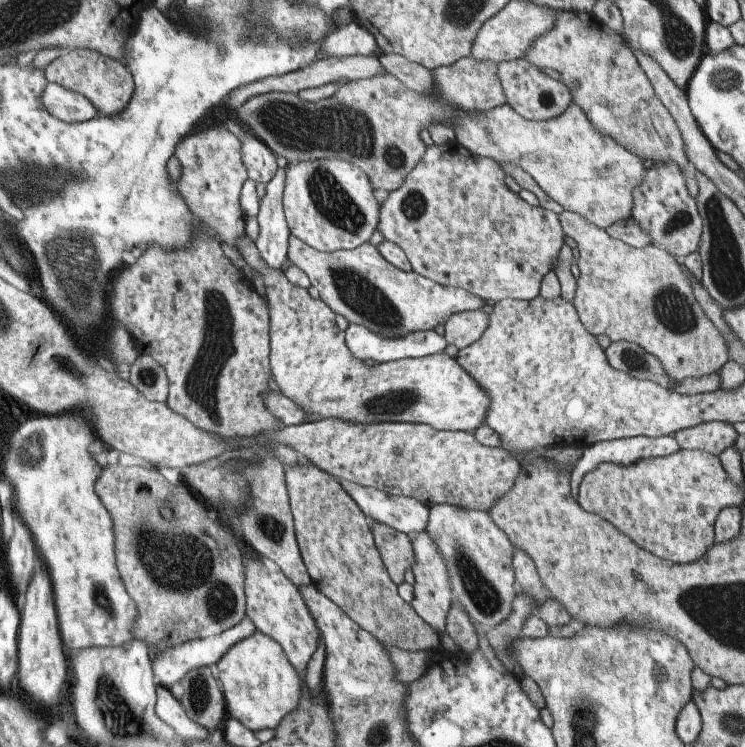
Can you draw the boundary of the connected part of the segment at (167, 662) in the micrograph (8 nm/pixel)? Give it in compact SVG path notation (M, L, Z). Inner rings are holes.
M243 616L243 620L239 624L235 624L235 626L229 628L229 630L225 630L225 632L221 632L221 634L217 634L217 636L187 640L187 642L179 644L179 646L165 648L161 654L155 654L155 657L151 660L151 672L153 673L155 684L163 685L168 689L169 684L179 682L183 678L183 674L187 674L187 670L215 664L233 644L239 642L239 640L243 640L243 638L247 638L247 636L251 636L255 631L253 622L247 616Z

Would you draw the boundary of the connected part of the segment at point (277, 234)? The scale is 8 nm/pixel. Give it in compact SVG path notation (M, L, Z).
M285 167L278 168L273 178L265 184L265 194L258 202L256 214L259 232L254 244L259 258L271 270L281 270L287 258L290 234L281 206L284 178Z

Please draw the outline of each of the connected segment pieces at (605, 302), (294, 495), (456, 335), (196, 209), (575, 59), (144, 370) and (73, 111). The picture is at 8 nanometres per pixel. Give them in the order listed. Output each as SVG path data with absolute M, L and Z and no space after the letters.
M562 210L558 221L565 235L575 240L577 247L577 268L579 276L575 278L575 292L571 304L583 328L594 337L605 335L610 342L626 340L637 344L645 352L659 360L665 374L673 380L674 388L680 389L681 380L707 376L727 362L728 352L721 332L707 320L705 312L697 304L689 278L685 276L679 260L669 256L663 248L647 244L643 248L633 248L619 239L611 238L605 229L589 224L574 212Z
M305 461L299 464L293 464L293 466L287 466L283 468L283 482L285 482L285 490L287 490L287 498L289 499L289 512L291 512L291 518L293 518L293 534L295 534L295 540L297 540L297 548L299 548L299 556L305 565L305 570L309 575L309 580L311 584L316 587L316 589L328 598L341 609L359 628L363 628L369 632L371 636L374 636L385 648L399 648L399 650L406 651L425 651L429 654L436 650L441 644L442 640L438 634L435 634L417 614L411 608L411 605L405 603L398 595L397 588L390 582L389 575L381 562L379 553L377 552L377 547L374 545L374 540L371 534L369 521L366 516L359 510L357 504L351 500L350 496L347 496L347 492L341 488L340 483L333 476L329 475L327 472L323 472L321 468L317 468L313 462Z
M481 309L458 312L444 322L442 337L447 345L453 345L456 349L465 348L479 340L479 336L487 328L487 322L489 316Z
M225 125L211 126L201 132L193 132L189 136L184 136L177 142L172 156L175 156L177 162L181 164L181 176L177 179L177 192L181 194L191 216L197 218L203 226L207 226L207 230L211 230L220 243L225 242L225 244L235 247L235 242L239 243L241 240L245 240L245 219L243 210L239 208L239 192L244 180L247 179L247 173L243 162L241 162L239 138L233 136Z
M557 12L557 24L545 36L533 40L523 59L535 68L553 68L568 88L572 102L583 110L601 136L613 138L643 161L665 164L665 160L673 160L679 170L685 170L688 162L683 138L673 117L655 96L648 77L624 39L611 28L601 26L591 13Z
M139 352L133 364L129 364L129 382L131 386L145 397L145 400L165 403L167 398L167 377L146 352Z
M47 83L43 88L41 106L49 116L63 122L81 122L97 117L93 104L85 96L55 83Z

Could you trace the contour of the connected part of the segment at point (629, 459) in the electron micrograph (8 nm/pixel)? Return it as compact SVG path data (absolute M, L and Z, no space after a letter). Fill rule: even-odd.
M672 435L621 437L586 445L582 449L582 456L570 471L570 490L575 493L582 475L597 468L598 464L609 463L628 467L637 460L669 456L679 449Z

